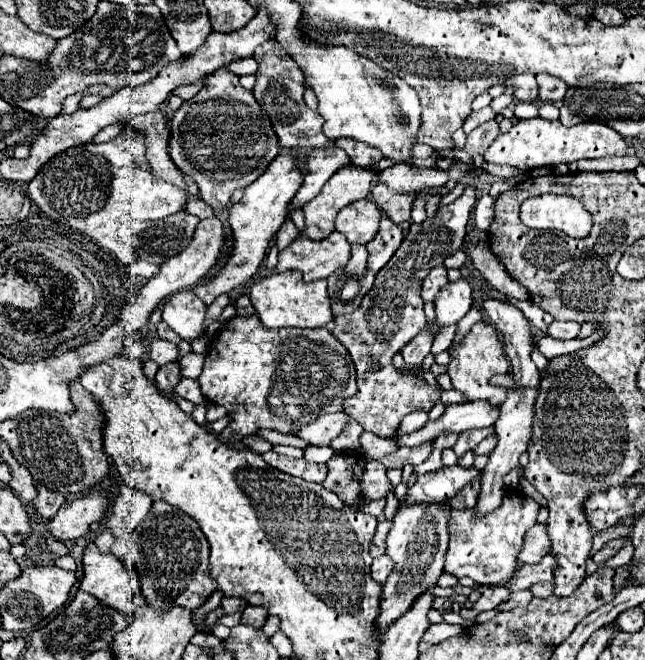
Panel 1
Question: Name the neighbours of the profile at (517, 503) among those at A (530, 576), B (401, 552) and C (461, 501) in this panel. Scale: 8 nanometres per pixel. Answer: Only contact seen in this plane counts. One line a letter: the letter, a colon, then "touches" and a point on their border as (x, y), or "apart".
A: touches (512, 576)
B: touches (448, 540)
C: touches (462, 508)

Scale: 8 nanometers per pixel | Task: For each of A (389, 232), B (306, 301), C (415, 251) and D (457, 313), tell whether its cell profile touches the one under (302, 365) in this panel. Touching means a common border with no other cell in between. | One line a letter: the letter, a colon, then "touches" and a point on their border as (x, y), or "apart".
A: apart
B: touches (298, 327)
C: touches (352, 363)
D: apart

